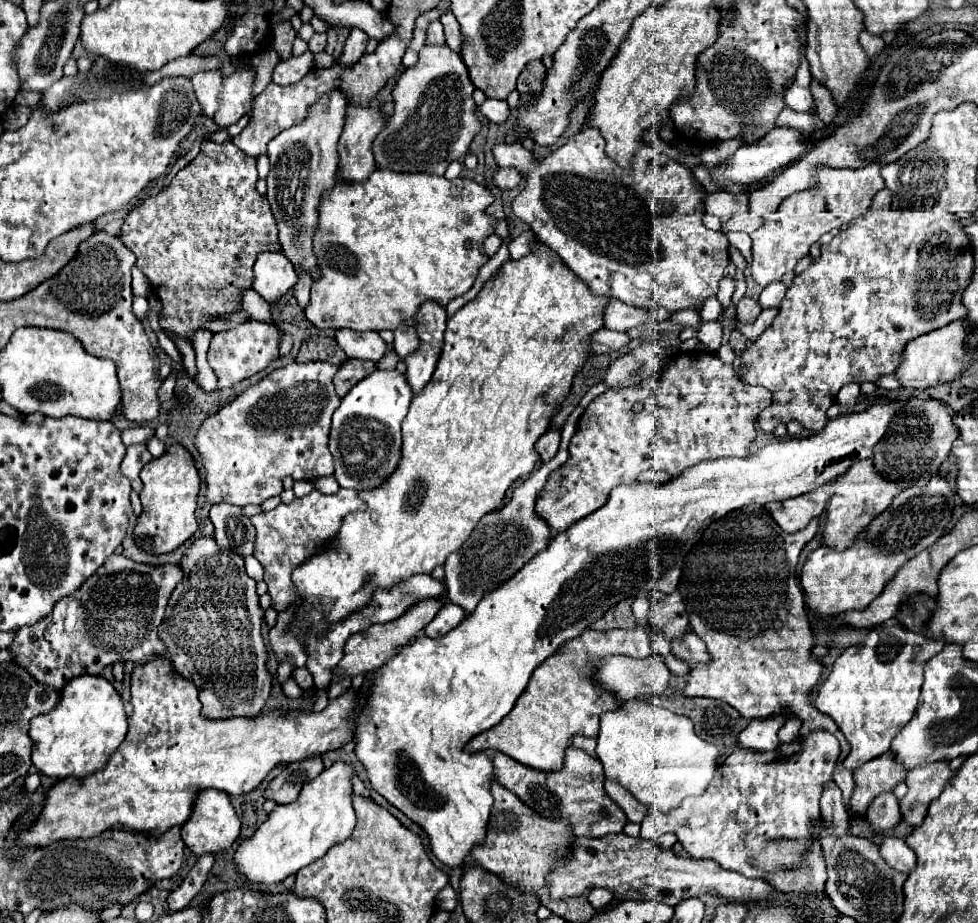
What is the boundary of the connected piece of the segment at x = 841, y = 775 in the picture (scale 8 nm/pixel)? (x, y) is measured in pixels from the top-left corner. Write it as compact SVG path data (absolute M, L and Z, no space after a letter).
M837 767L837 769L835 769L835 783L837 783L837 787L841 789L843 802L847 809L849 809L849 801L851 795L853 795L853 789L855 789L853 773L847 771L845 767Z

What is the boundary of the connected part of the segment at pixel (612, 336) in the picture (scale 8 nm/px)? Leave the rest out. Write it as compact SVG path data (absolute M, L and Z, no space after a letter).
M599 329L599 331L595 331L591 335L589 349L591 349L591 353L611 353L611 351L619 351L627 343L629 343L629 335L627 333Z

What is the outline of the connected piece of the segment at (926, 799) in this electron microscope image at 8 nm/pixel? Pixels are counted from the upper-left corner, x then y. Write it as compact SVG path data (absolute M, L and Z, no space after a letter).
M933 761L921 763L919 767L911 769L905 783L909 787L907 795L899 801L903 819L911 825L923 823L929 803L941 795L945 783L953 777L949 761Z

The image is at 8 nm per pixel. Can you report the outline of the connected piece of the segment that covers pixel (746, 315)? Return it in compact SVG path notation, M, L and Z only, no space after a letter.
M749 297L739 299L739 303L735 305L735 309L737 309L737 319L741 323L753 323L759 317L759 313L761 313L759 303L755 299L749 299Z

